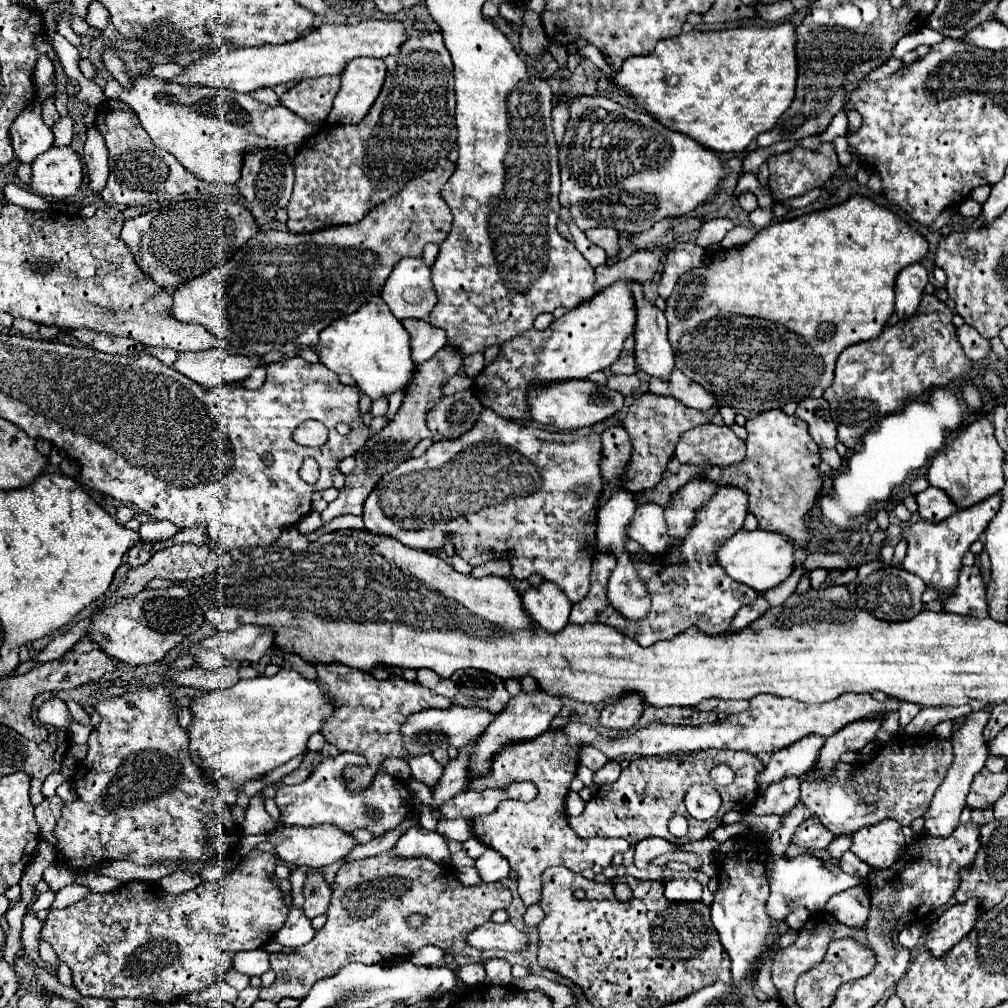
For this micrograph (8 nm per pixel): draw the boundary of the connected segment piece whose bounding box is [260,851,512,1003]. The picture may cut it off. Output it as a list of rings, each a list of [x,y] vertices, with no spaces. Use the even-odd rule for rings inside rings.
[[[394,851],[344,863],[336,873],[332,891],[334,891],[332,903],[326,913],[328,921],[316,933],[316,937],[300,949],[270,955],[270,967],[276,971],[276,981],[270,987],[260,987],[260,999],[270,999],[278,1003],[284,997],[292,997],[302,1001],[304,995],[308,995],[308,991],[312,989],[312,983],[328,975],[336,975],[336,971],[354,961],[374,965],[374,963],[390,963],[394,959],[410,959],[412,953],[416,953],[424,945],[436,945],[446,953],[460,953],[462,949],[466,949],[468,931],[474,931],[476,927],[484,925],[484,921],[488,923],[494,911],[508,909],[512,901],[510,889],[502,883],[478,883],[466,887],[454,877],[450,865],[438,865],[424,857],[412,857],[412,859],[402,855],[396,857]],[[414,913],[422,913],[426,917],[420,929],[412,929],[408,925],[408,917]]]

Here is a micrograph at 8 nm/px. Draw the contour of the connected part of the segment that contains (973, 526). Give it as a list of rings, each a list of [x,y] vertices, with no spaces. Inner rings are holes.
[[[994,493],[992,497],[968,509],[956,511],[954,515],[950,515],[940,523],[928,523],[928,521],[914,523],[908,535],[908,553],[902,561],[904,569],[918,575],[930,589],[936,589],[942,595],[946,591],[952,591],[958,583],[958,573],[962,569],[964,553],[986,531],[988,523],[992,521],[992,515],[996,515],[998,509],[1000,509],[1000,493]]]

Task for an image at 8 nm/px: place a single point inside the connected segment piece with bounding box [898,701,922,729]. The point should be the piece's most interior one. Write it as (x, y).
(908, 711)

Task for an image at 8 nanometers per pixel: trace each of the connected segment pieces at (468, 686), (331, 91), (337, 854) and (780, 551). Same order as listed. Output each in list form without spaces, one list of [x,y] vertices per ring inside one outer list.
[[[430,669],[418,671],[418,683],[420,685],[430,687],[430,677],[434,683],[432,691],[446,695],[452,701],[456,701],[456,697],[458,697],[460,705],[468,705],[468,707],[476,705],[476,707],[490,709],[492,713],[500,713],[506,707],[506,703],[510,701],[510,695],[502,683],[498,683],[498,685],[476,685],[470,681],[454,683],[452,679],[440,679],[434,671],[430,675]]]
[[[340,75],[304,79],[296,87],[288,89],[280,97],[280,103],[310,123],[322,123],[332,109],[338,89]]]
[[[330,823],[326,825],[318,825],[318,827],[282,827],[274,833],[268,833],[268,841],[276,847],[278,857],[288,863],[288,865],[296,865],[296,867],[324,867],[330,865],[338,859],[344,859],[352,847],[356,845],[356,839],[346,833],[340,831],[340,827],[332,827]]]
[[[738,531],[734,537],[730,537],[720,549],[718,549],[718,561],[724,567],[724,571],[738,583],[746,583],[756,593],[766,593],[768,589],[774,589],[780,585],[794,569],[794,545],[778,533],[772,531]]]

